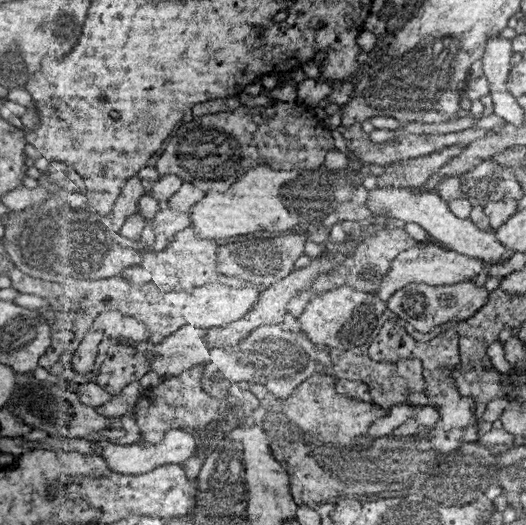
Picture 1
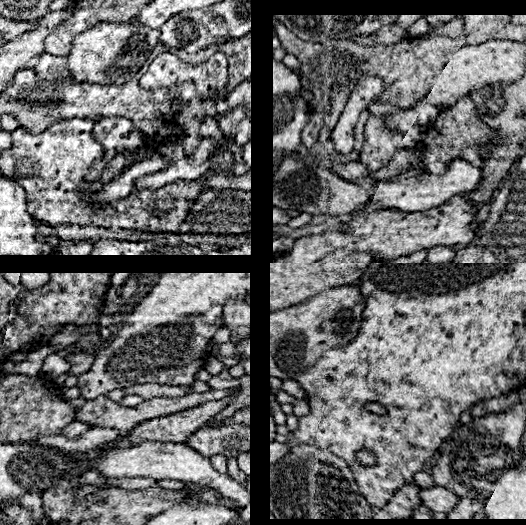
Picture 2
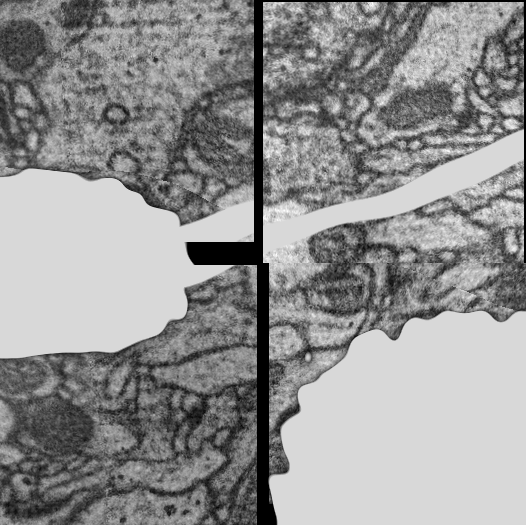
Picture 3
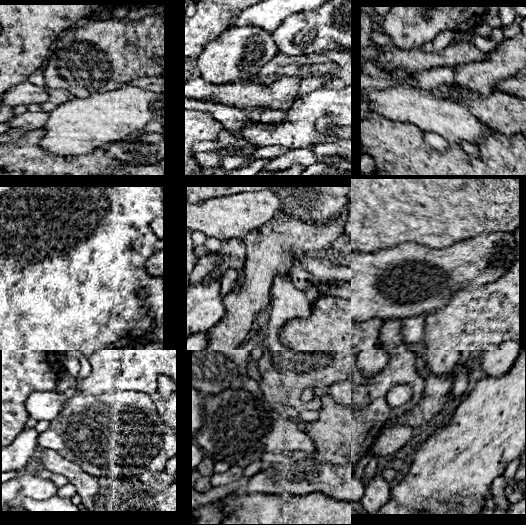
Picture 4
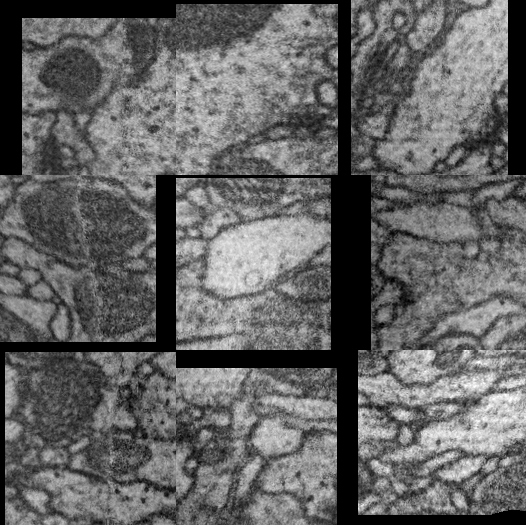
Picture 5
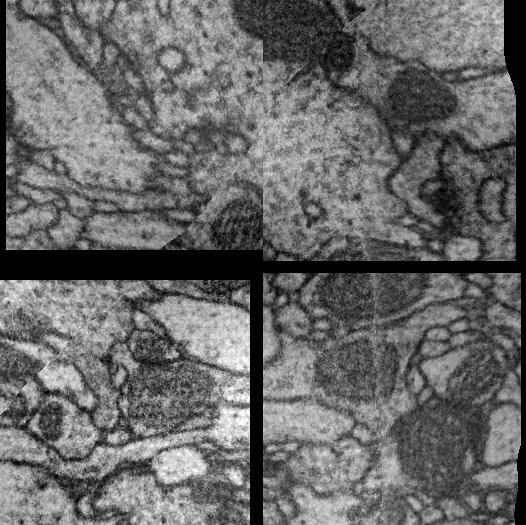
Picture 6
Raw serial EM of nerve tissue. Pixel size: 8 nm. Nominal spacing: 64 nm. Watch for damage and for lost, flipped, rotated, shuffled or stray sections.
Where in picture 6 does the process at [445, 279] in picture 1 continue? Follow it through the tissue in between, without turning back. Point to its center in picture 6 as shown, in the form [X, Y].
[57, 378]

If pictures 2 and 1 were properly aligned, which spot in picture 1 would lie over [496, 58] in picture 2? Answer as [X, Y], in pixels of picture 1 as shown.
[204, 303]

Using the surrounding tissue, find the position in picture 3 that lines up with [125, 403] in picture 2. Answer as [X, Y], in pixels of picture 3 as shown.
[407, 150]

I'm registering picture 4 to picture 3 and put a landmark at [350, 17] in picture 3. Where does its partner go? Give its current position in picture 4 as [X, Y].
[377, 411]

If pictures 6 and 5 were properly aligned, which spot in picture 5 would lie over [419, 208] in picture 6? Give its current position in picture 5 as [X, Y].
[72, 170]

